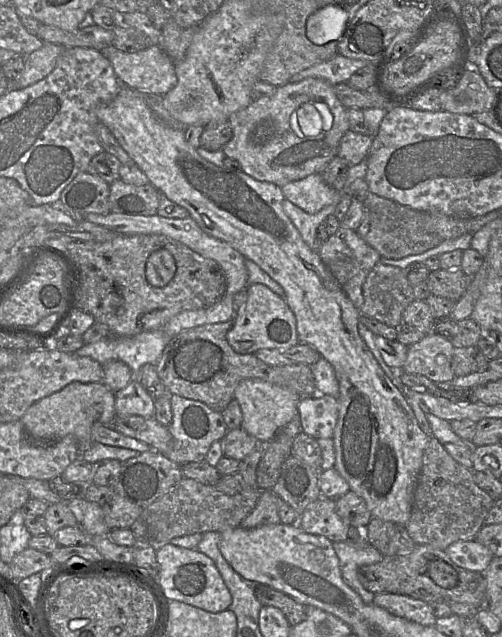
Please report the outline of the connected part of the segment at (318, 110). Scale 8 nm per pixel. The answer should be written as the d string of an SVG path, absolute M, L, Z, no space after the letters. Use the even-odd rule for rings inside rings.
M306 78L298 82L289 82L277 87L276 92L269 97L262 97L252 101L247 107L230 115L228 122L233 130L233 137L222 147L224 154L236 160L240 164L240 170L250 177L276 184L279 187L285 184L303 179L311 174L320 173L324 167L338 154L340 141L344 134L350 129L348 109L337 98L334 86L325 80L318 78Z

